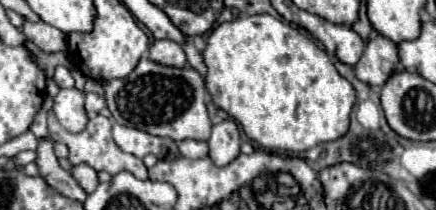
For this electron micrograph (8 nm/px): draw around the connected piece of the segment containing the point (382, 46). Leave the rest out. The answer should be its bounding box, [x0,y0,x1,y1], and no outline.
[355,35,399,87]

